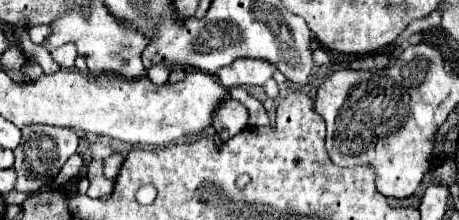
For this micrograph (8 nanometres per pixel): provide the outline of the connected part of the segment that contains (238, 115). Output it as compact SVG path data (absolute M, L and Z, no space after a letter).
M226 97L220 105L218 111L212 115L212 127L216 129L216 133L222 137L222 141L228 141L230 137L234 137L236 133L240 133L246 127L246 109L242 109L242 105L238 105L238 101Z

